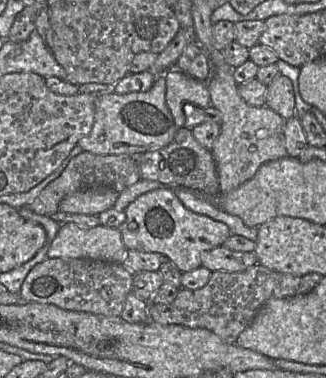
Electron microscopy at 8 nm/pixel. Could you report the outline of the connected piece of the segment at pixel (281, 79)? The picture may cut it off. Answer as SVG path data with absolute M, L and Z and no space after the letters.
M279 73L267 85L265 105L285 120L295 116L296 102L292 81Z

